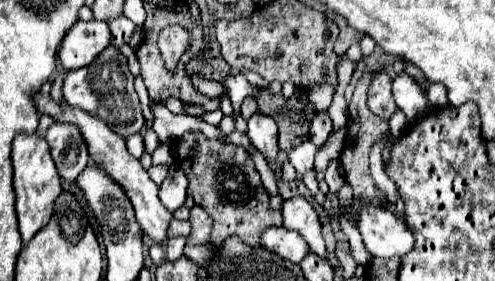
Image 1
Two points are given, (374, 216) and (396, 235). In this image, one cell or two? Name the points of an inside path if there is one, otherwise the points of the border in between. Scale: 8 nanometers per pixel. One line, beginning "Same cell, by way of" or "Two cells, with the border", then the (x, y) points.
Same cell, by way of (388, 222)

